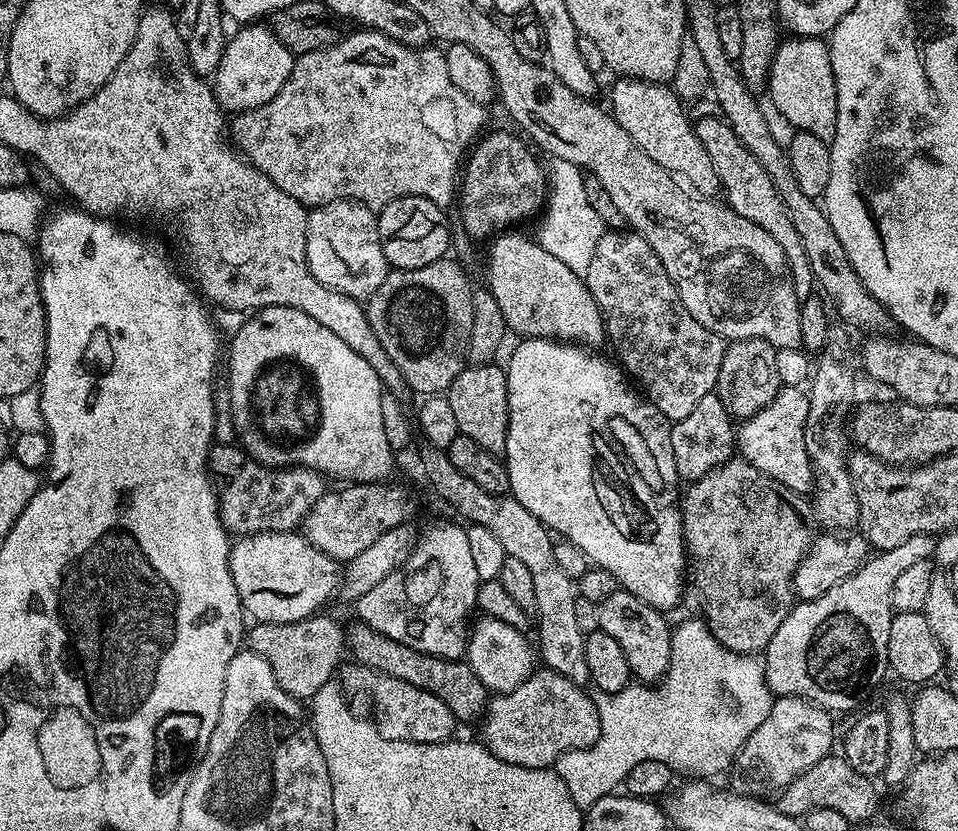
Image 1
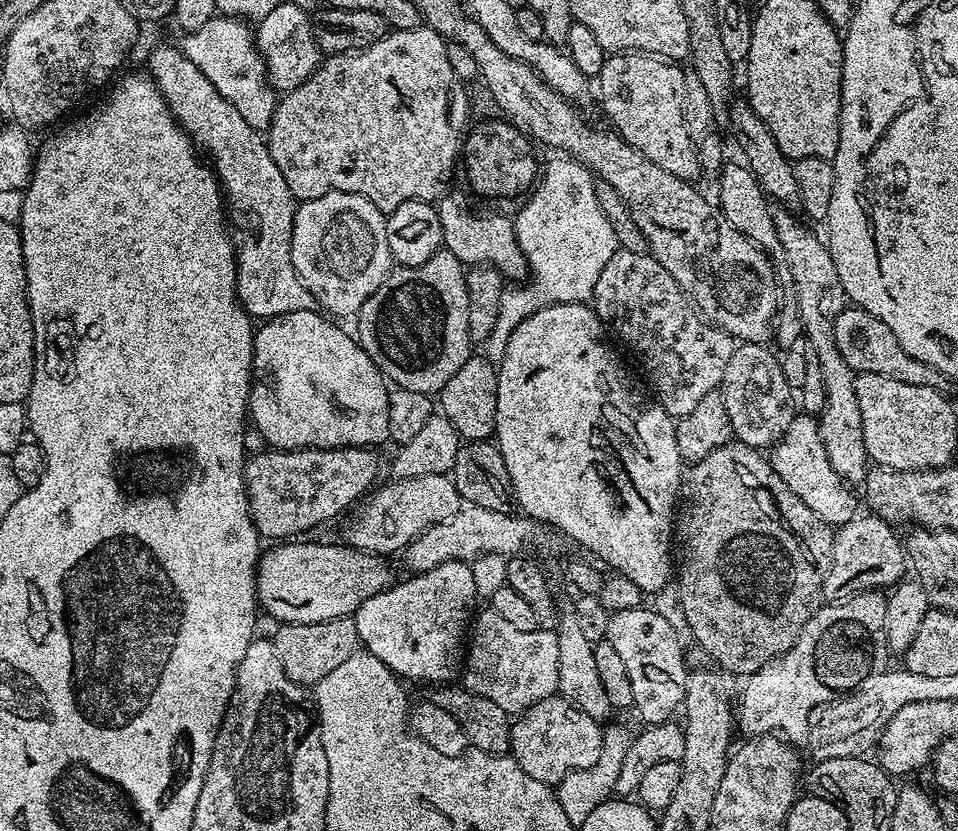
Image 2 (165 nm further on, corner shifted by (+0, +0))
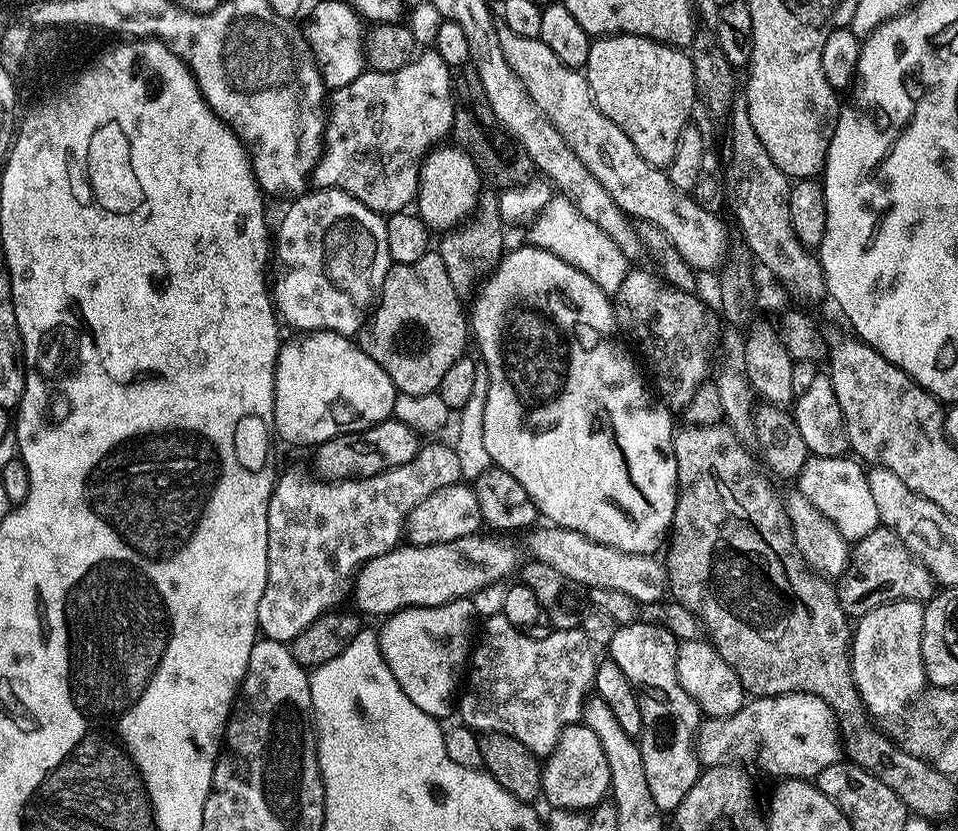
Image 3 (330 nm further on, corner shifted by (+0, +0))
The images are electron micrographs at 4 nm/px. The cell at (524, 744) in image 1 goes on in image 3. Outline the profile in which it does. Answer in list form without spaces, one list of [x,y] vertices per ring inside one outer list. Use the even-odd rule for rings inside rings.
[[[582,722],[561,728],[555,742],[556,745],[540,769],[543,799],[548,799],[552,808],[591,810],[597,807],[609,795],[612,786],[610,766],[606,766],[602,742],[598,742],[594,730],[590,730]]]

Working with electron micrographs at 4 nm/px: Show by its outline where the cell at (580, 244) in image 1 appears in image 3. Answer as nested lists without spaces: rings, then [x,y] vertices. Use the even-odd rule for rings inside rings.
[[[553,195],[529,225],[527,240],[533,247],[548,253],[582,271],[609,296],[614,296],[630,270],[625,249],[621,248],[597,223],[582,214],[571,197]]]

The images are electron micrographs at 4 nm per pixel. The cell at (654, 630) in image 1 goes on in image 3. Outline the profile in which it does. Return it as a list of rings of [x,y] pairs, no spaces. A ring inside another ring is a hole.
[[[637,622],[634,624],[622,624],[619,625],[616,629],[616,633],[614,634],[614,638],[608,645],[606,646],[606,652],[607,655],[612,659],[614,662],[618,662],[619,668],[622,669],[622,674],[626,674],[626,678],[630,678],[630,682],[636,687],[637,693],[640,695],[640,709],[642,710],[642,726],[644,727],[642,731],[640,731],[639,737],[638,737],[638,743],[640,745],[640,753],[642,754],[642,767],[646,770],[646,783],[650,786],[650,795],[654,798],[654,803],[658,805],[661,810],[665,812],[665,814],[672,814],[675,813],[676,808],[679,806],[679,804],[682,802],[682,798],[686,798],[686,794],[690,794],[690,786],[694,786],[694,782],[698,779],[701,779],[702,776],[702,766],[698,762],[698,758],[696,757],[696,750],[695,750],[695,743],[696,743],[696,731],[698,730],[698,726],[700,725],[701,719],[702,719],[702,713],[700,708],[697,706],[697,704],[694,702],[694,698],[690,698],[690,694],[686,694],[686,690],[682,690],[682,682],[678,682],[678,670],[676,669],[676,646],[678,641],[674,638],[674,634],[670,634],[670,630],[666,630],[662,626],[654,626],[653,624],[646,624],[643,622]]]

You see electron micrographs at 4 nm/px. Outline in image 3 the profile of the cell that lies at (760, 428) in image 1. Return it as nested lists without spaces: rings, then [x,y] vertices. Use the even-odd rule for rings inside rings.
[[[809,455],[798,477],[799,495],[810,501],[819,512],[826,514],[826,518],[830,518],[830,522],[838,526],[838,534],[842,534],[844,540],[855,542],[866,538],[866,534],[881,527],[881,523],[874,494],[870,494],[870,482],[865,465],[859,459],[848,459],[847,455]]]

